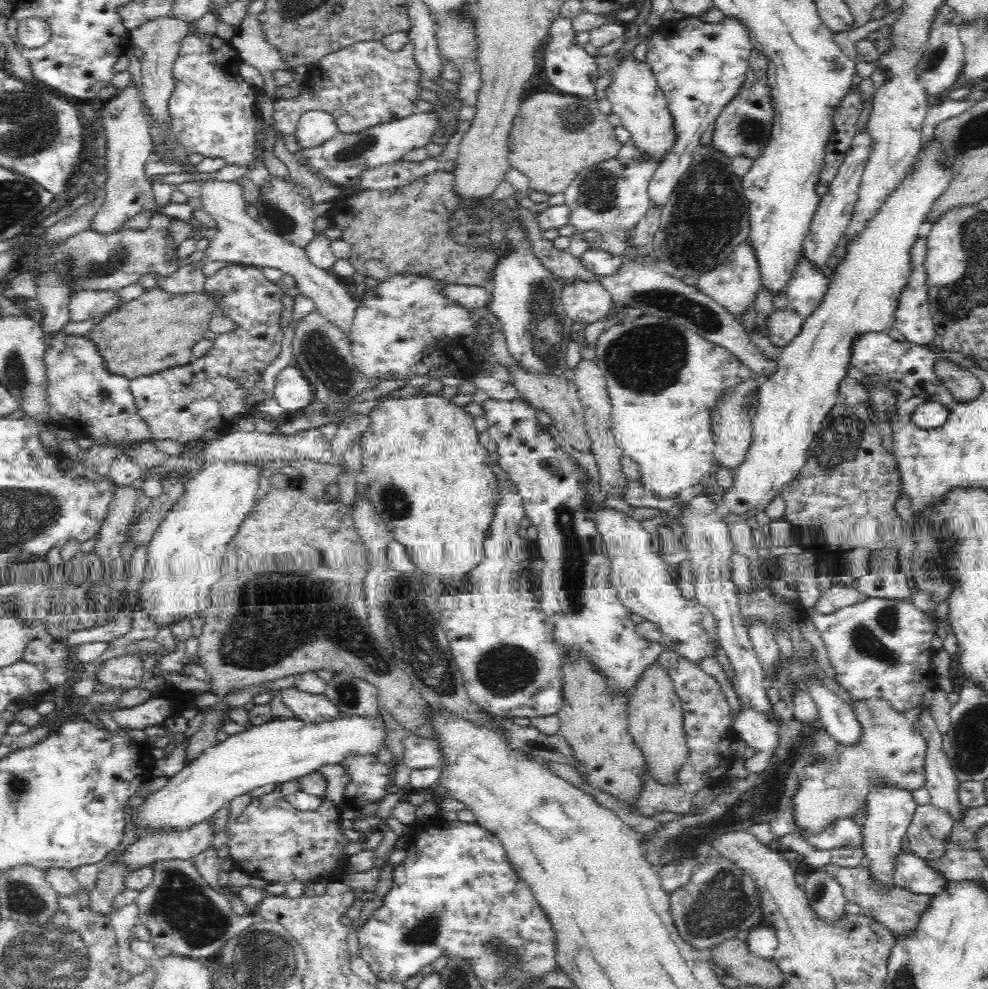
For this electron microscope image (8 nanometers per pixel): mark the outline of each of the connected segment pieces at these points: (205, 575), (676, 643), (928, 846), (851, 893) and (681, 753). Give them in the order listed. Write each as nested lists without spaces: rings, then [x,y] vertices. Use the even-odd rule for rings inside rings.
[[[214,461],[184,481],[184,494],[145,545],[144,576],[137,591],[138,608],[158,630],[180,622],[195,622],[207,610],[211,586],[223,573],[223,558],[237,527],[257,500],[261,466]]]
[[[586,482],[586,505],[587,510],[595,512],[595,525],[603,538],[603,553],[611,560],[611,583],[618,593],[618,598],[624,603],[626,609],[632,614],[642,616],[645,621],[656,624],[662,634],[659,642],[664,649],[672,650],[674,654],[684,658],[688,664],[699,666],[706,657],[716,657],[716,646],[720,648],[720,638],[718,632],[718,621],[716,616],[706,607],[701,608],[697,599],[687,600],[682,596],[678,585],[671,583],[667,571],[667,564],[656,552],[652,551],[650,534],[640,525],[641,521],[626,517],[626,513],[608,508],[603,504],[597,505],[590,502],[587,496],[587,487],[590,483]]]
[[[934,803],[918,805],[905,832],[908,849],[926,862],[943,857],[950,844],[953,824],[948,812]]]
[[[832,864],[824,867],[828,872],[833,872],[836,880],[841,884],[847,902],[858,904],[861,914],[868,915],[884,925],[886,929],[894,933],[896,938],[914,931],[916,926],[921,924],[921,916],[932,908],[932,902],[934,902],[932,897],[916,895],[896,884],[886,886],[883,882],[873,878],[872,873],[864,864],[854,868],[842,868]]]
[[[658,663],[646,671],[636,694],[632,694],[631,700],[627,701],[628,730],[645,759],[646,770],[652,775],[652,781],[656,781],[658,788],[671,789],[679,785],[680,769],[688,762],[690,754],[683,729],[680,699],[673,690],[668,674]]]

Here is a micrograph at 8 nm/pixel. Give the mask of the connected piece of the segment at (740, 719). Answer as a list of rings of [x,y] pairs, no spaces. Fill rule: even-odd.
[[[740,706],[740,711],[732,725],[736,732],[735,738],[744,740],[748,747],[756,750],[752,760],[746,760],[747,771],[754,775],[762,775],[764,771],[767,772],[770,764],[776,758],[779,724],[768,721],[762,713],[758,713],[750,707]]]

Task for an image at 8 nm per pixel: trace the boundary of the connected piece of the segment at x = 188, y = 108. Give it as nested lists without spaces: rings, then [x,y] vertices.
[[[188,28],[172,68],[175,89],[172,91],[168,108],[171,116],[171,128],[177,142],[188,155],[202,154],[204,158],[222,158],[226,166],[248,166],[248,173],[256,168],[256,158],[264,152],[264,131],[262,120],[256,110],[256,87],[242,79],[239,65],[242,63],[238,51],[231,41],[218,35],[204,36],[196,34],[194,28]]]

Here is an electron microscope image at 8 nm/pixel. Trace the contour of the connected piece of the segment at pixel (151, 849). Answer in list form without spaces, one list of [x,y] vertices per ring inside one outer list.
[[[210,818],[208,821],[199,822],[182,833],[160,833],[159,836],[140,837],[138,841],[124,848],[124,852],[110,865],[124,865],[128,872],[148,866],[152,863],[165,860],[190,860],[197,854],[204,852],[211,846],[213,839],[213,824]]]

